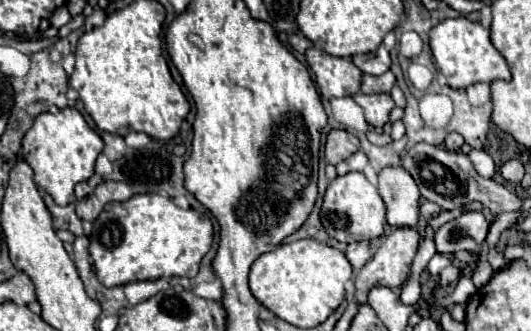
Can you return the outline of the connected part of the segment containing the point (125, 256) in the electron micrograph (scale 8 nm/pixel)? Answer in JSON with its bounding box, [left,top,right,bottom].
[89,194,213,288]

